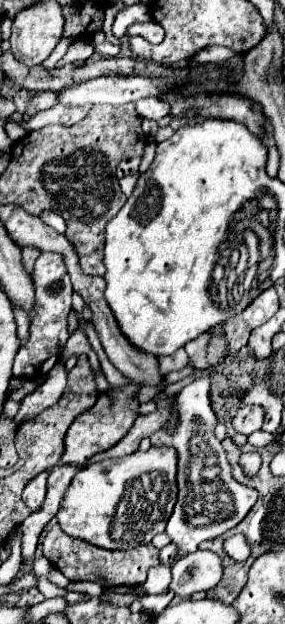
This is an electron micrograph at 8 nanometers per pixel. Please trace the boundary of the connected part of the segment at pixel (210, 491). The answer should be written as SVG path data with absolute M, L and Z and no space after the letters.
M203 373L177 395L177 425L173 431L159 429L151 437L153 447L173 447L179 453L177 463L177 503L167 521L167 535L181 553L195 551L203 541L215 539L225 531L237 527L257 501L253 487L239 483L233 477L227 451L215 437L219 419L211 407L211 373Z

